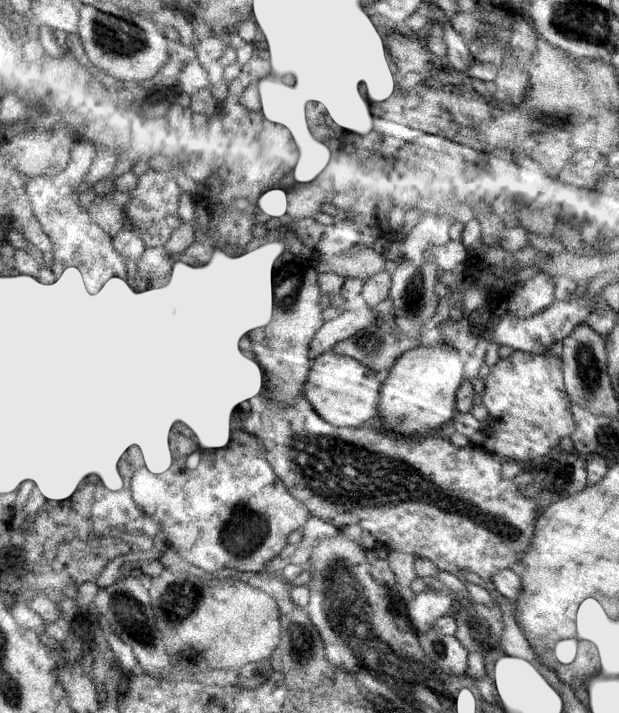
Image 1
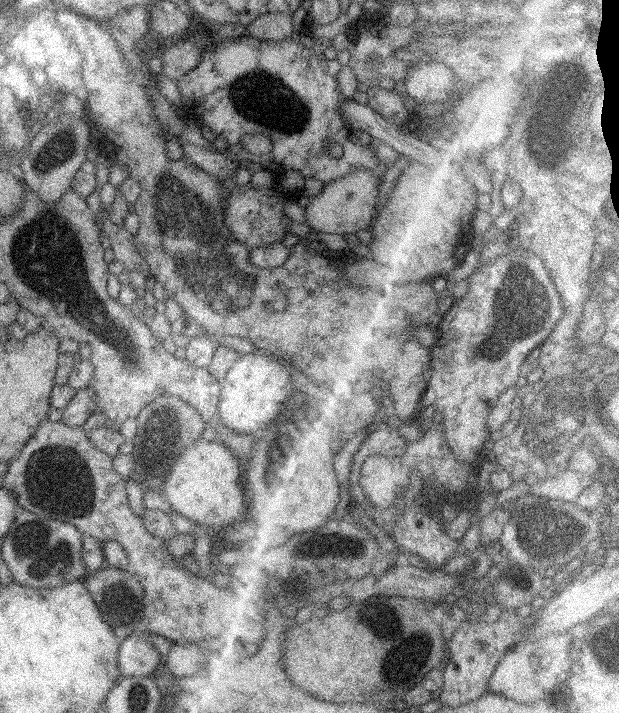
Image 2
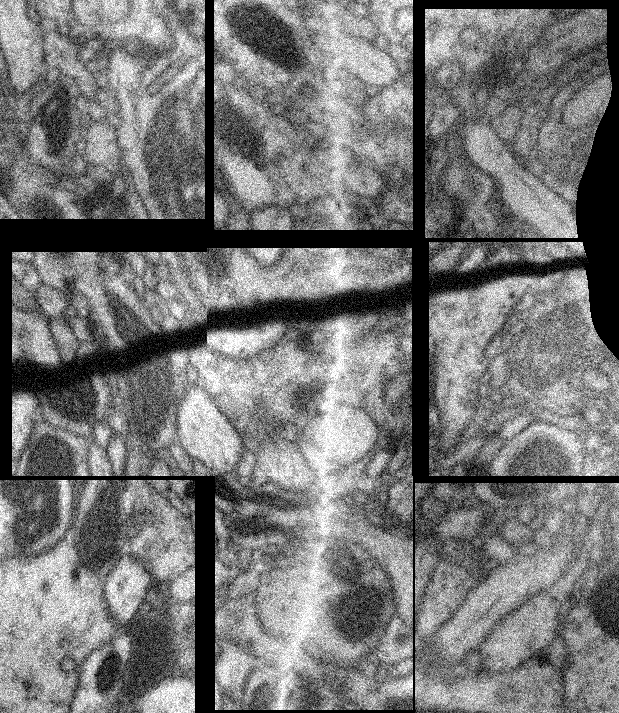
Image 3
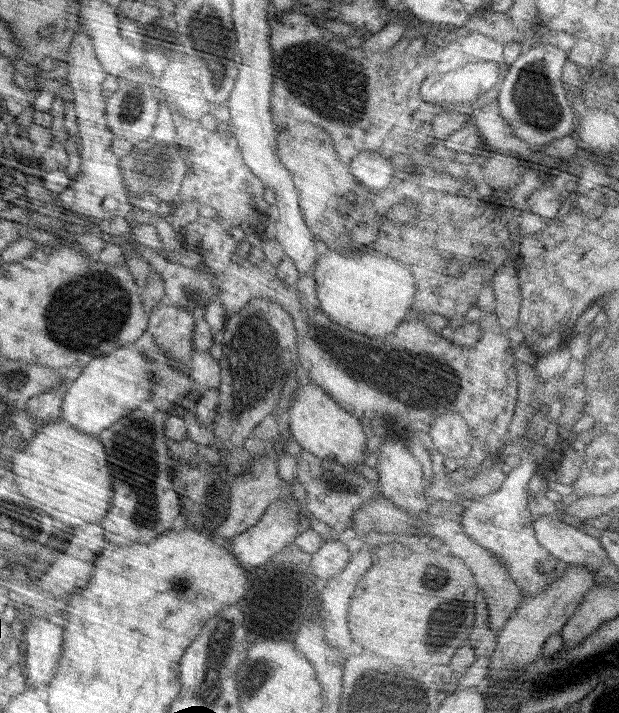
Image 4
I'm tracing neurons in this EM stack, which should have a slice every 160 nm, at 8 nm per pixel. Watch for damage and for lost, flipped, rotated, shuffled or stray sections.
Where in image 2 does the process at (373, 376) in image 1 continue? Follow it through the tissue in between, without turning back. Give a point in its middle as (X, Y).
(255, 390)

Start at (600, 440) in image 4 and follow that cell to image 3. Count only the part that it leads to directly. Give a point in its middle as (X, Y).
(540, 459)

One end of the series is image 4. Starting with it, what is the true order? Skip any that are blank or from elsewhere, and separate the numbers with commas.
4, 3, 2, 1

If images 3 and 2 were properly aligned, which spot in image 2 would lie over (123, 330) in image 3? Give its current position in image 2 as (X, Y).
(122, 362)

